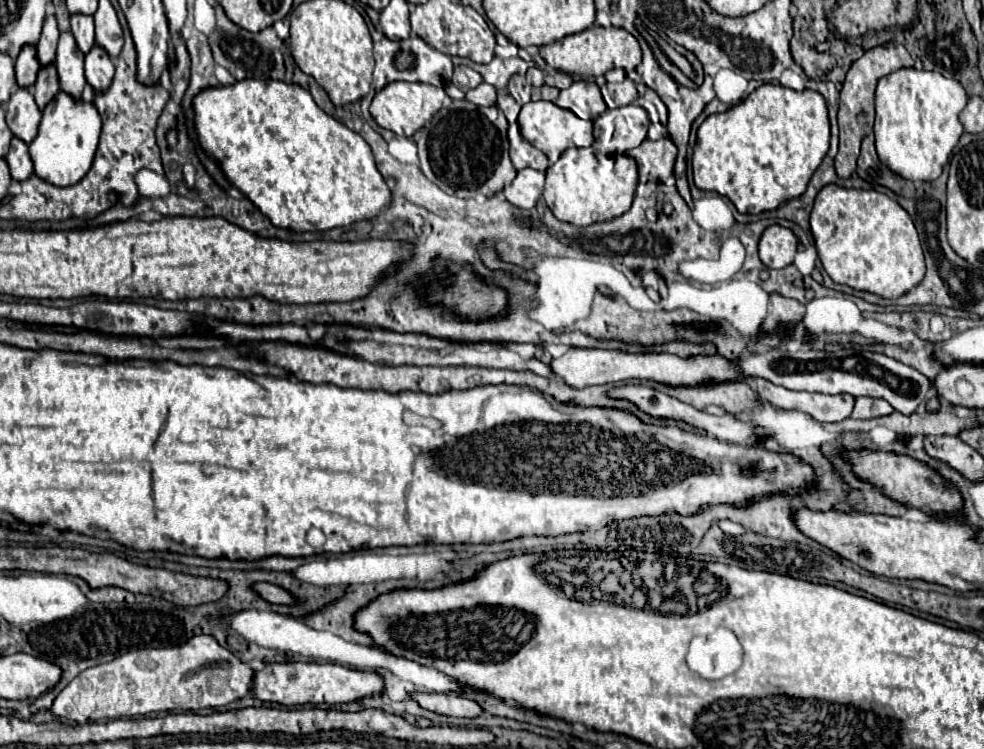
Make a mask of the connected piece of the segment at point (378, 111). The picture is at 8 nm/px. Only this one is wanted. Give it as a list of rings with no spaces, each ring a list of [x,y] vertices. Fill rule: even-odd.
[[[389,83],[387,87],[383,87],[375,97],[373,103],[369,107],[373,119],[377,121],[379,127],[393,131],[399,137],[411,137],[415,131],[419,131],[443,105],[443,99],[447,97],[447,93],[443,91],[443,87],[431,87],[425,83]]]

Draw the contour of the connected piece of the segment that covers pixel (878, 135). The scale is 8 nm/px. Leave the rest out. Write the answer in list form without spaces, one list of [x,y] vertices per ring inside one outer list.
[[[899,69],[881,77],[874,99],[877,117],[873,126],[879,159],[903,179],[935,181],[963,133],[959,113],[965,105],[967,93],[961,83],[941,73]]]

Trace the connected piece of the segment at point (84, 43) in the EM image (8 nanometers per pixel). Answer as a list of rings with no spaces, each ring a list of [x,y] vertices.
[[[73,15],[71,33],[73,33],[81,53],[89,53],[93,49],[95,35],[93,35],[93,17],[91,15]]]

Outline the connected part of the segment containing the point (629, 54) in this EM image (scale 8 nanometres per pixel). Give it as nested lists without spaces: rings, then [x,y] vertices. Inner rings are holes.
[[[593,25],[581,33],[567,35],[561,41],[543,45],[541,57],[547,61],[549,67],[553,67],[557,71],[565,71],[567,75],[599,77],[613,67],[623,67],[625,71],[633,71],[641,63],[641,47],[639,47],[637,39],[621,27],[603,29],[603,27]]]

